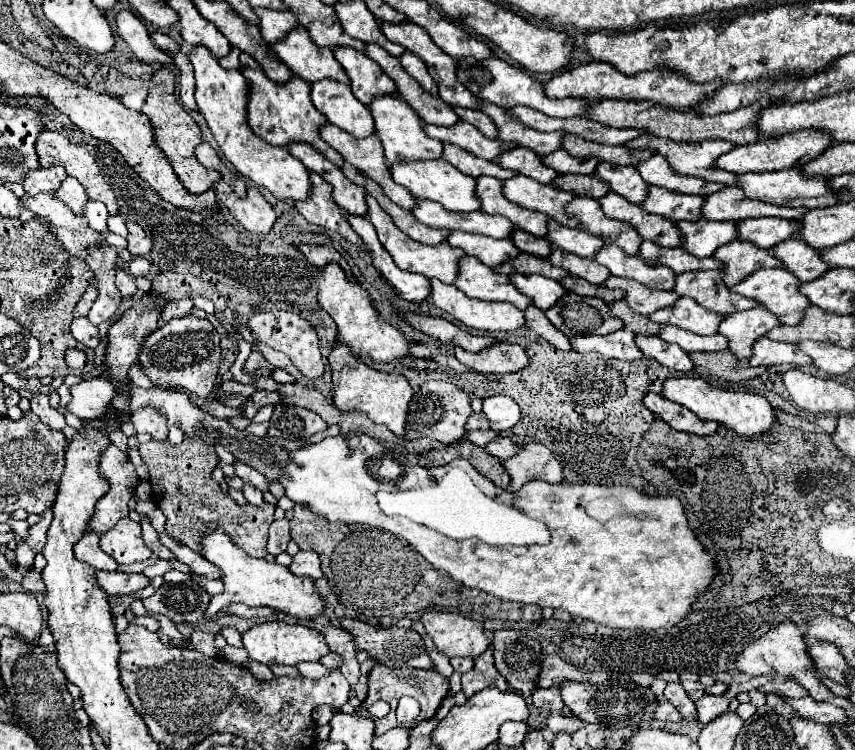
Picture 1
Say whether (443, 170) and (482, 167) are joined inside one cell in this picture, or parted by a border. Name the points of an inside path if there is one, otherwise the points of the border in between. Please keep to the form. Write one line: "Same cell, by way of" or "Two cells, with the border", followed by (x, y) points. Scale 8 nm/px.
Two cells, with the border (442, 158), (449, 161), (451, 165), (457, 167), (457, 169), (465, 173), (465, 175), (470, 175), (471, 177), (477, 178)

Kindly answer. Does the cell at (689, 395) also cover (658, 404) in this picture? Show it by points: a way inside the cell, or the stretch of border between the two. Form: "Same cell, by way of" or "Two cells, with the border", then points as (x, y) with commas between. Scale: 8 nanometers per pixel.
Two cells, with the border (662, 394), (663, 397), (690, 409), (699, 419), (716, 421), (720, 423), (720, 426)

